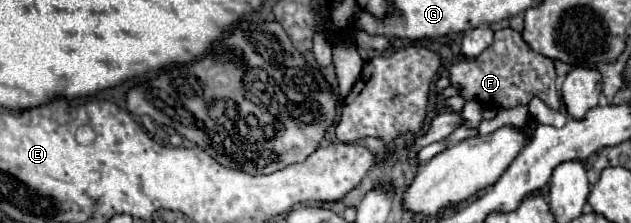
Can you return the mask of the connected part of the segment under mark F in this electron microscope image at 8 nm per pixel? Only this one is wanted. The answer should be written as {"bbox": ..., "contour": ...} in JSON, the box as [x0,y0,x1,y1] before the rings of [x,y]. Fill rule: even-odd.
{"bbox":[450,28,562,110],"contour":[[[502,28],[494,32],[494,42],[474,60],[462,60],[450,66],[450,84],[460,90],[464,100],[478,102],[486,108],[514,108],[530,104],[532,98],[540,98],[550,110],[562,108],[562,96],[556,88],[554,60],[534,52],[514,28]],[[510,44],[510,58],[508,58]]]}

